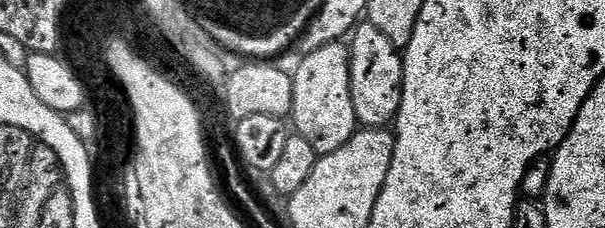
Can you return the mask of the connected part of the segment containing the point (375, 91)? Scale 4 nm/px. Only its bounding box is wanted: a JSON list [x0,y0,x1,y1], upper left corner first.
[349,23,403,129]

